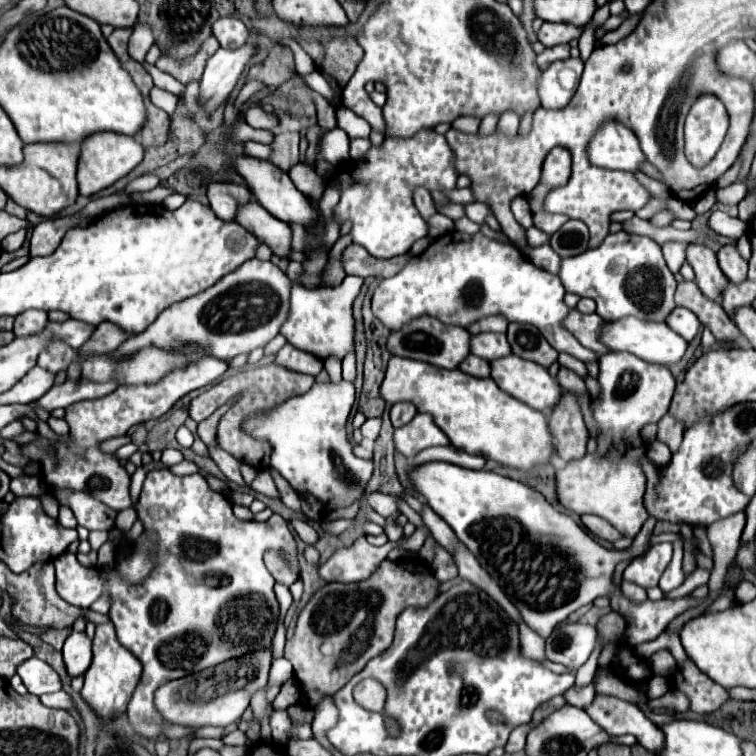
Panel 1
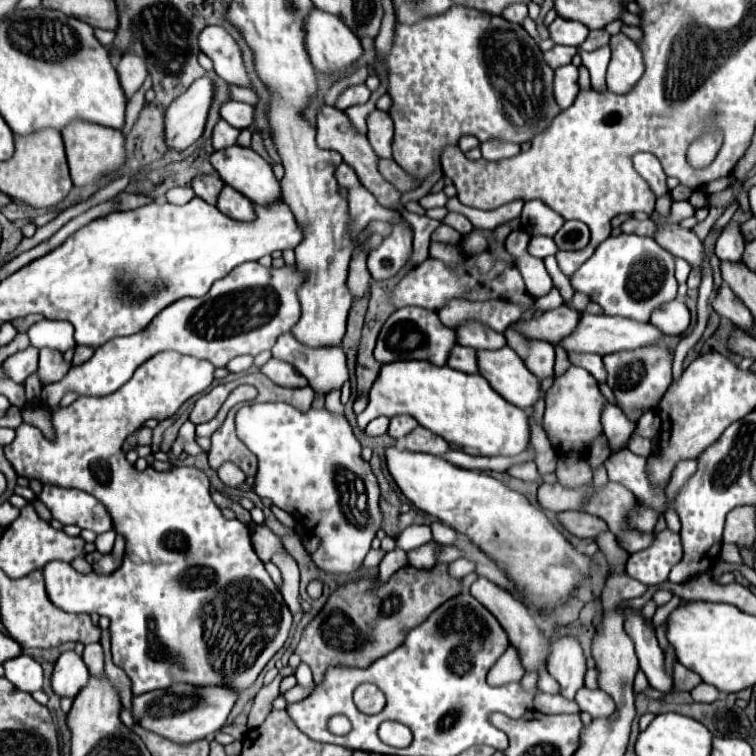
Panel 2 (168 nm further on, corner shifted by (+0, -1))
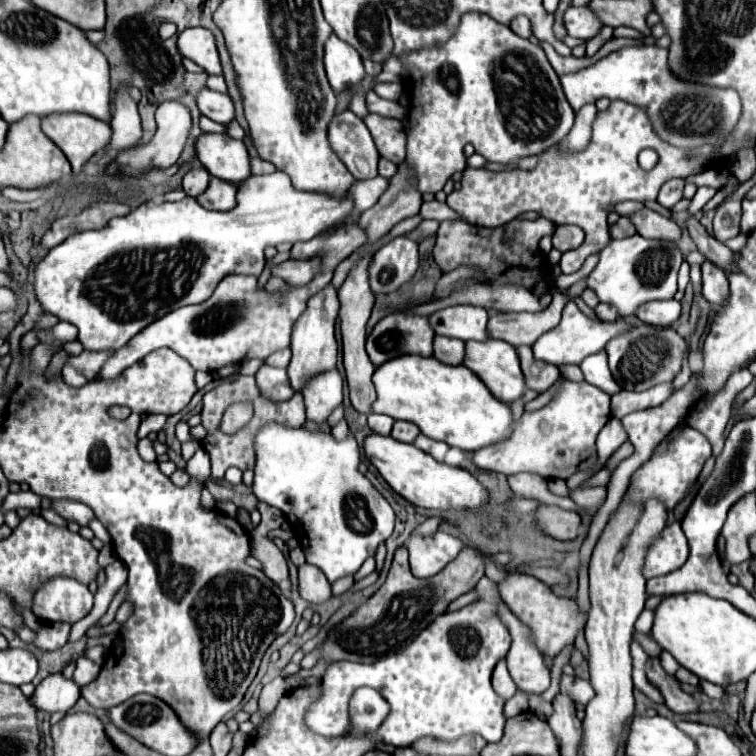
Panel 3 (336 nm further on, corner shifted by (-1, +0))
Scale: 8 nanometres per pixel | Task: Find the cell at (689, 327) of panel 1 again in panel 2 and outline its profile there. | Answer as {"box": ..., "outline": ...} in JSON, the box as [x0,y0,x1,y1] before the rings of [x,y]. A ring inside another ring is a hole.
{"box":[650,299,690,335],"outline":[[[674,299],[670,303],[664,303],[658,311],[654,311],[650,323],[660,327],[664,335],[684,335],[690,327],[690,311],[682,301]]]}

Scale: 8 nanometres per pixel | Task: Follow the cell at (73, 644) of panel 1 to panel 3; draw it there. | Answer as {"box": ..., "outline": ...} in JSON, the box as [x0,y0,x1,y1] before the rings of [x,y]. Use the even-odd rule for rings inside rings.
{"box":[29,674,81,714],"outline":[[[51,674],[35,688],[29,700],[37,712],[55,714],[55,712],[69,712],[79,696],[81,690],[73,680],[63,678],[63,674]]]}

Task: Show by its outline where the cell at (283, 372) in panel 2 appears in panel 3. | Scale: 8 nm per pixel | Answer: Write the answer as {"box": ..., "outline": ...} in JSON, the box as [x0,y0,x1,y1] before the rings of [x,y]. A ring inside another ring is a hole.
{"box":[255,366,293,402],"outline":[[[261,366],[259,372],[255,374],[255,380],[257,380],[257,388],[261,390],[261,396],[265,396],[265,400],[269,402],[285,402],[293,396],[287,370],[283,368]]]}

